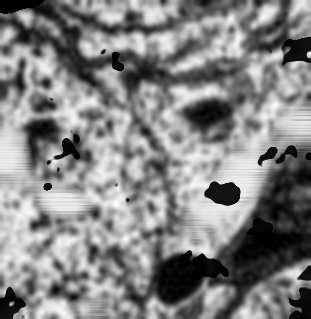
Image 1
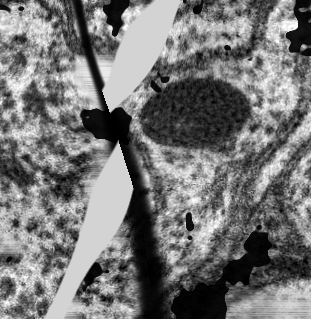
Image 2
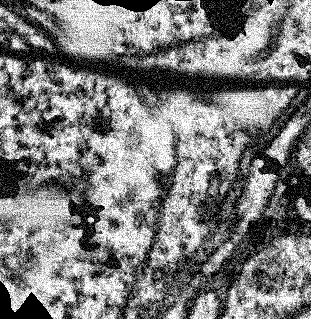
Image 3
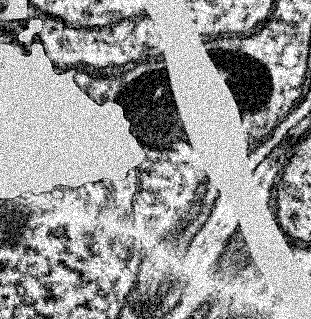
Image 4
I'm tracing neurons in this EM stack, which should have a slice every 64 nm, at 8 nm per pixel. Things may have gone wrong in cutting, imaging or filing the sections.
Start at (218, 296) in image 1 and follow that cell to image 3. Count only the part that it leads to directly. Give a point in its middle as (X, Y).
(203, 314)

